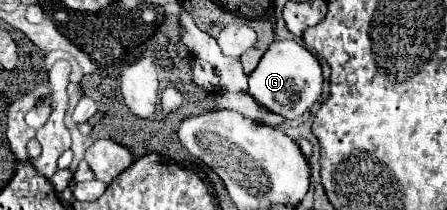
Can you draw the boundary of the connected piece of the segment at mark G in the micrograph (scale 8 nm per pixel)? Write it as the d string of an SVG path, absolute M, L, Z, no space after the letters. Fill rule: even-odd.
M284 39L284 41L272 41L266 53L262 55L258 67L250 73L248 79L248 93L254 97L254 101L262 107L266 107L272 113L284 115L286 119L296 119L302 117L304 111L304 101L300 97L308 95L308 101L322 95L322 69L318 59L304 49L298 41L294 39ZM304 89L304 91L300 91Z

